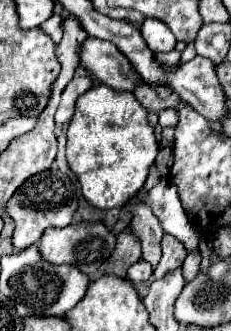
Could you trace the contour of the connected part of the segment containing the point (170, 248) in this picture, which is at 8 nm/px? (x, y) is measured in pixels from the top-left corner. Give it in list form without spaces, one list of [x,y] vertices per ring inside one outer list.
[[[163,235],[163,241],[161,241],[161,261],[155,269],[155,277],[161,279],[167,271],[173,271],[175,267],[181,267],[183,265],[183,259],[187,255],[187,249],[183,247],[183,243],[179,239],[175,239],[173,235]]]

